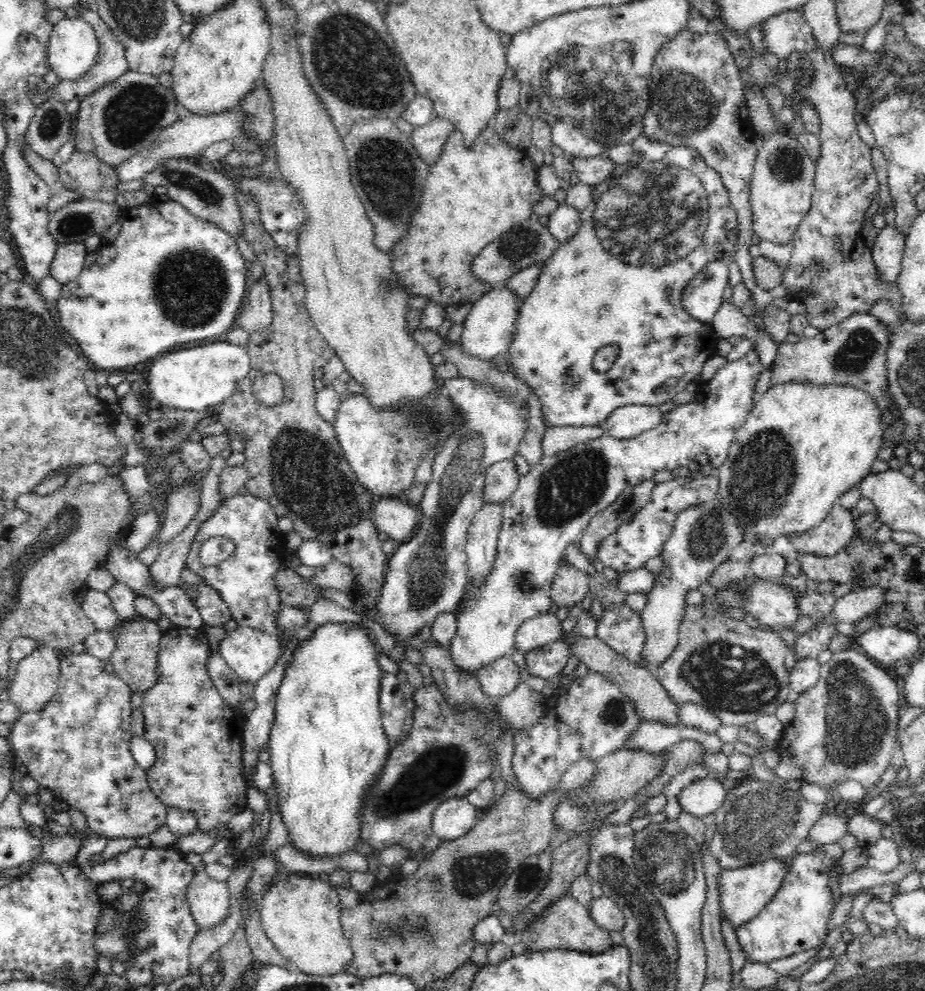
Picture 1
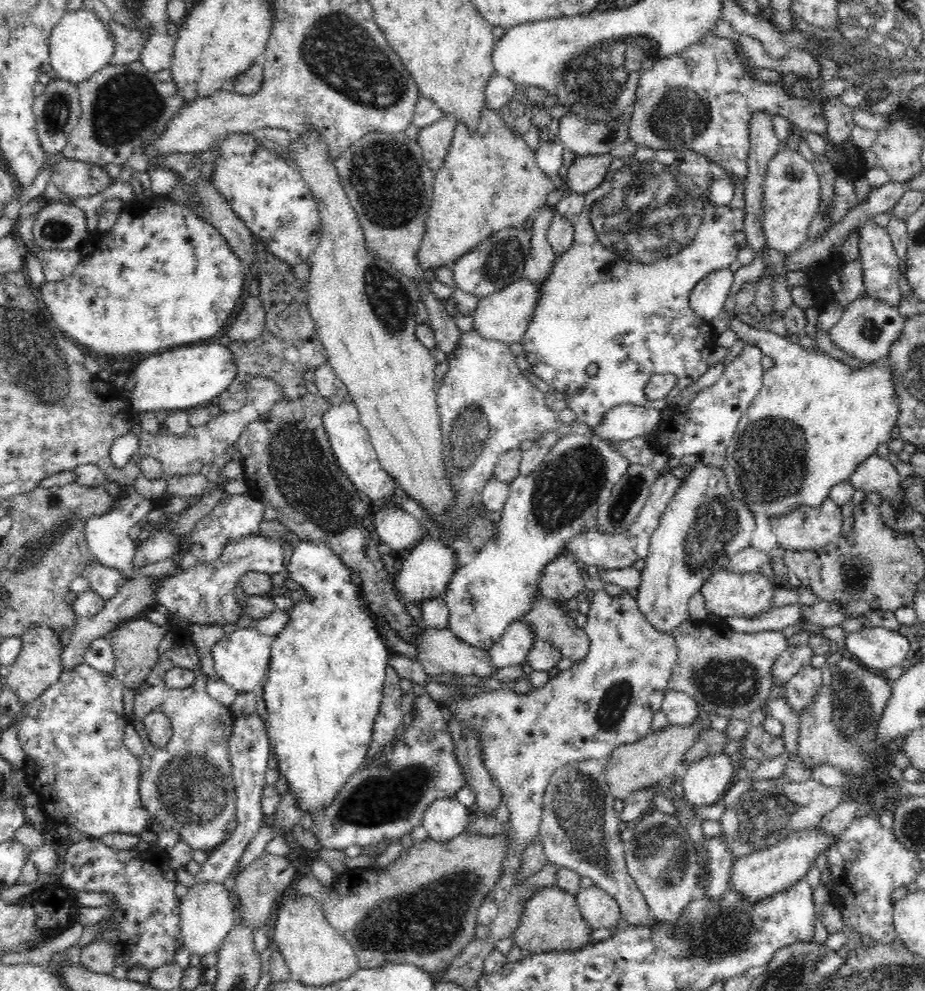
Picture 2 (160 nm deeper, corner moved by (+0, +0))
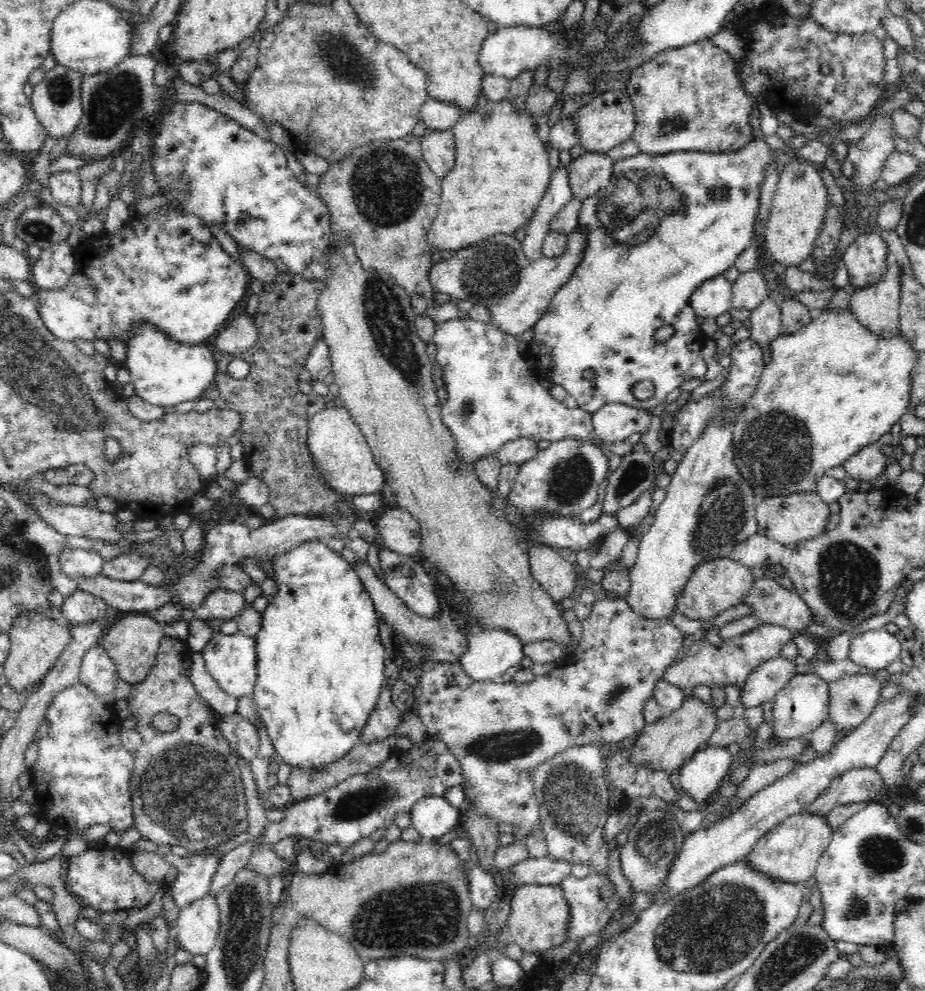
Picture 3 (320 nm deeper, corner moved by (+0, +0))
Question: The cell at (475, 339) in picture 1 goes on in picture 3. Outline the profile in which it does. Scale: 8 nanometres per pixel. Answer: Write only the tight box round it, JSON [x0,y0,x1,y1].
[489,227,587,337]

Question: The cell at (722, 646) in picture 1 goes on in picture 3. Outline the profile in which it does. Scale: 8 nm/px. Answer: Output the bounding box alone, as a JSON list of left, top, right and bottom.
[665,623,792,690]

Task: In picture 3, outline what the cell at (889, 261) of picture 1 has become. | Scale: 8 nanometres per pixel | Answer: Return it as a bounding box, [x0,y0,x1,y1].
[841,232,892,289]

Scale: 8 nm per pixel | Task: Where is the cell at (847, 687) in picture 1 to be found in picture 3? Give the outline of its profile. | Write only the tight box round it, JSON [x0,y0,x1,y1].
[828,674,882,738]

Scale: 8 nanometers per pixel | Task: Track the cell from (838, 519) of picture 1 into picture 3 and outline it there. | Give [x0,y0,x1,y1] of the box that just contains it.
[755,489,830,545]

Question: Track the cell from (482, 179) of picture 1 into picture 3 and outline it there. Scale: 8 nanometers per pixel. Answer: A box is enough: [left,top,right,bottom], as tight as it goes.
[426,93,553,253]

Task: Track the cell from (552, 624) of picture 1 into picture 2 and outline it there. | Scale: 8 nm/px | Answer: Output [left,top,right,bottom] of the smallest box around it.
[485,620,535,669]

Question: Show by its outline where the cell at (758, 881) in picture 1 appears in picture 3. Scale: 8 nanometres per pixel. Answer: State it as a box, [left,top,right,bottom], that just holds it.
[746,814,832,884]

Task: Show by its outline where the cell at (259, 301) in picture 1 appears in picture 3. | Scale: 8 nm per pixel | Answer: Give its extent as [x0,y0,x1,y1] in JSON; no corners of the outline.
[212,311,258,354]

